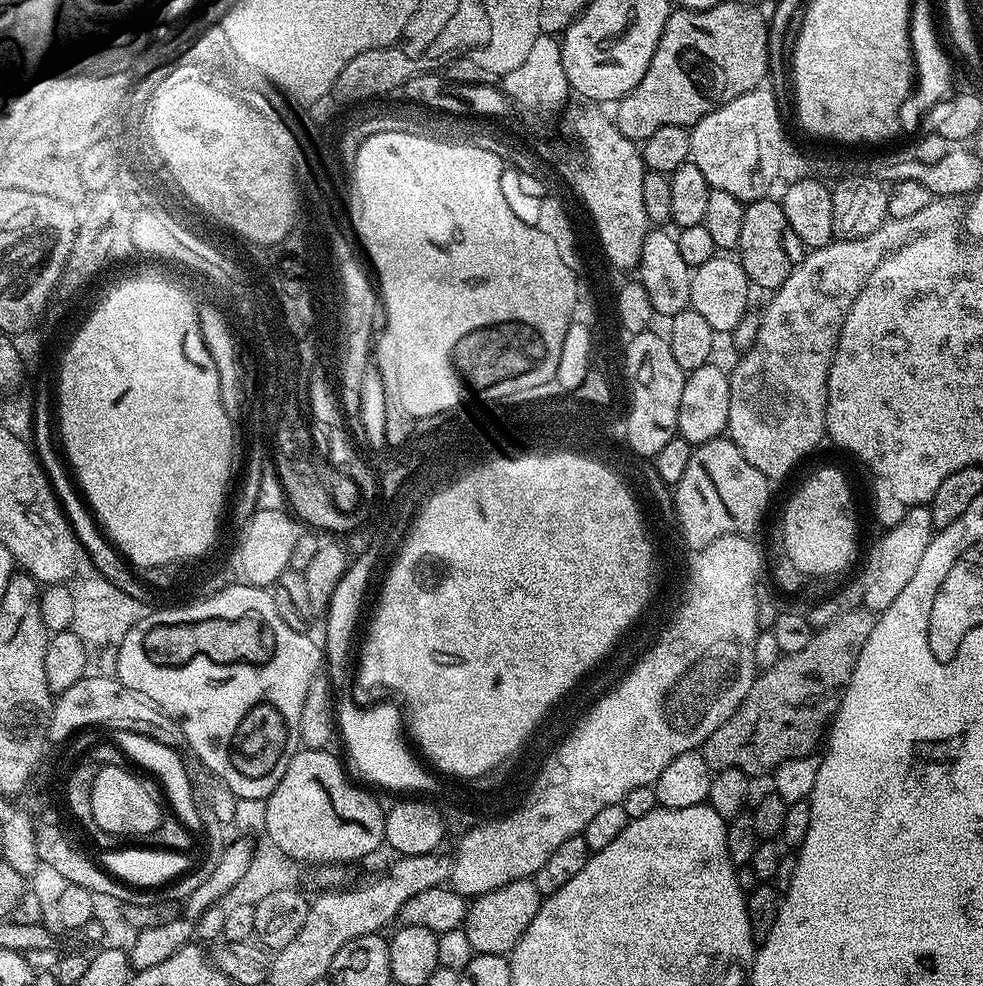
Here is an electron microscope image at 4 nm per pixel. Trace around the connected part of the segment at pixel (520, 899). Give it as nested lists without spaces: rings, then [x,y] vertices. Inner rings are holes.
[[[532,874],[509,878],[507,882],[494,886],[494,890],[486,890],[486,894],[471,897],[466,904],[462,927],[473,949],[511,950],[522,935],[522,930],[526,930],[530,918],[534,918],[534,910],[538,910],[541,899],[542,889]]]

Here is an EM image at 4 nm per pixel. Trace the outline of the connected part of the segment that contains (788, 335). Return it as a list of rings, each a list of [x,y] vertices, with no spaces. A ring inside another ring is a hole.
[[[933,198],[930,206],[926,206],[922,211],[907,218],[894,218],[890,221],[890,226],[885,226],[881,228],[880,231],[875,232],[870,240],[859,240],[858,242],[850,242],[849,244],[832,242],[827,246],[820,246],[815,250],[809,251],[804,259],[801,260],[799,266],[786,278],[786,282],[782,282],[778,287],[769,291],[768,300],[765,301],[763,307],[760,308],[760,321],[758,322],[756,333],[747,341],[746,347],[748,347],[748,349],[746,349],[741,356],[733,358],[732,365],[727,365],[724,374],[726,378],[726,435],[730,442],[734,442],[738,454],[742,454],[742,458],[746,458],[746,462],[750,462],[750,466],[754,466],[754,470],[758,470],[766,478],[780,476],[783,472],[790,471],[803,456],[810,455],[819,444],[822,444],[824,440],[824,407],[826,406],[826,370],[830,366],[830,358],[832,357],[834,342],[838,334],[838,322],[842,322],[842,314],[846,314],[846,310],[850,310],[850,302],[854,302],[854,298],[858,294],[858,290],[862,286],[866,274],[872,269],[881,256],[887,256],[891,251],[897,252],[898,250],[902,250],[902,246],[906,246],[914,238],[924,236],[927,232],[947,229],[949,227],[948,223],[950,223],[955,216],[957,219],[957,217],[961,215],[961,212],[962,204],[959,199]]]

